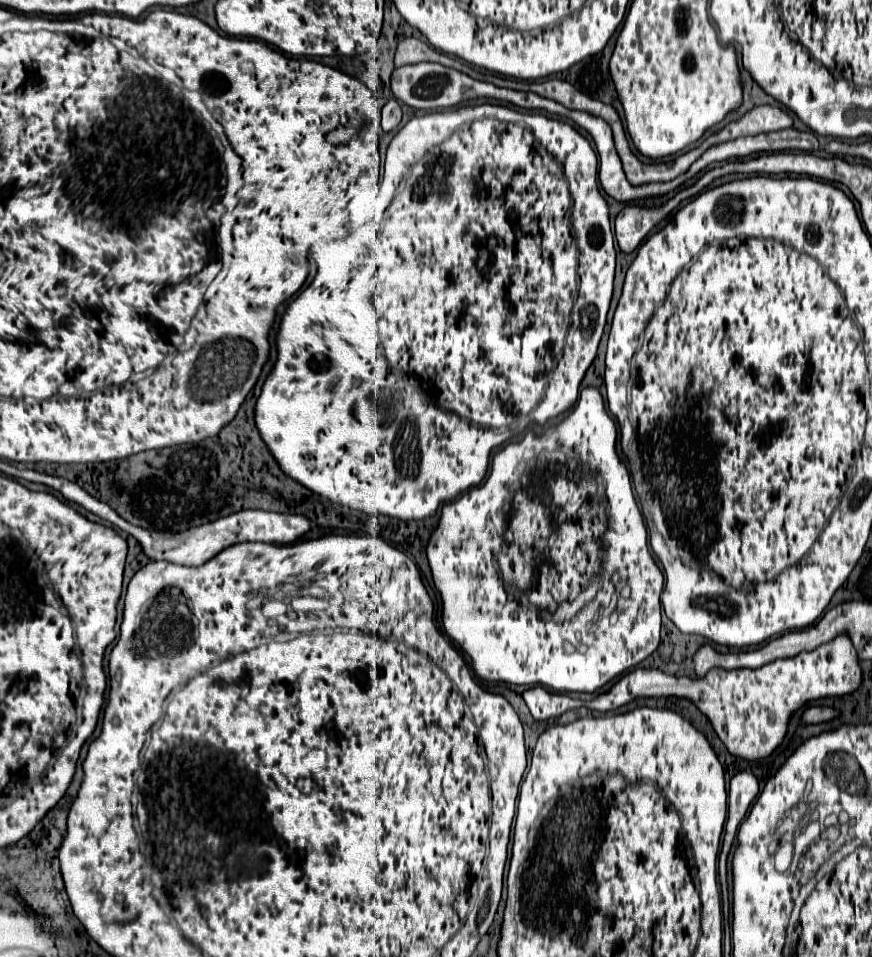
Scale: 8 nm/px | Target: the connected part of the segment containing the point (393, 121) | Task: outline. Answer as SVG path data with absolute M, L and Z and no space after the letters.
M391 99L383 107L383 131L393 131L401 121L401 107L395 99Z

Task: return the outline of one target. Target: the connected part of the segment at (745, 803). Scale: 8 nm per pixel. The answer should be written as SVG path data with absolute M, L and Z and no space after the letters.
M741 771L731 779L729 785L729 815L725 823L725 837L723 837L723 847L719 853L721 863L727 863L729 851L733 847L733 841L737 837L737 829L741 821L745 819L753 799L759 793L759 781L751 771Z

